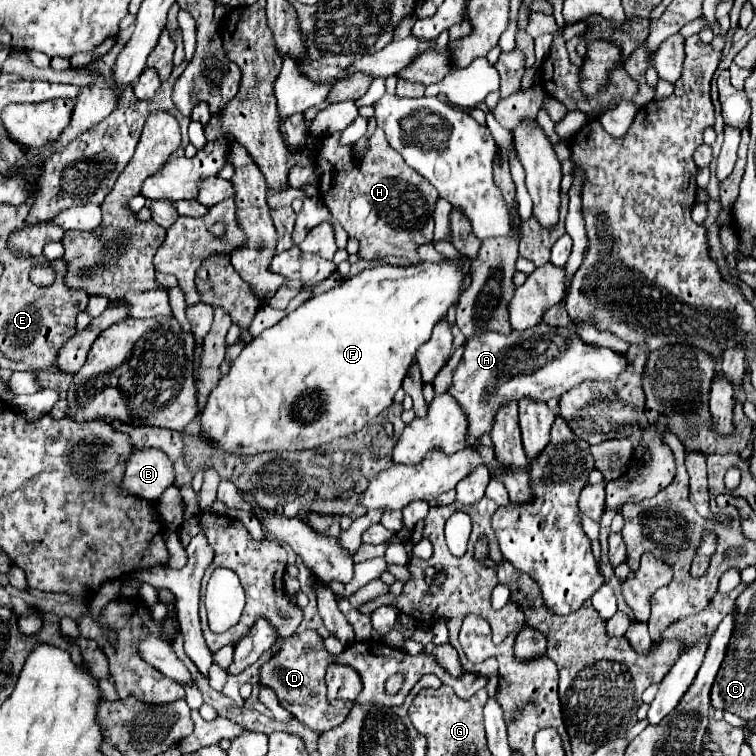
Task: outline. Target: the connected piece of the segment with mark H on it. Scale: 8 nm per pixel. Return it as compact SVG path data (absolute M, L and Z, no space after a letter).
M381 128L369 136L365 154L359 162L355 158L355 146L341 144L339 138L341 132L323 138L317 154L317 166L321 172L319 192L331 216L341 222L349 236L361 242L361 258L401 256L415 262L415 248L433 240L431 212L439 198L437 190L429 180L405 164L399 152L389 146Z

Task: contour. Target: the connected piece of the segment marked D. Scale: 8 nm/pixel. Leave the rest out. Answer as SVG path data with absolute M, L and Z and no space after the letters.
M305 630L301 634L295 634L291 638L287 638L281 646L281 650L261 666L261 682L271 686L277 696L279 696L279 704L291 712L293 716L297 716L301 722L305 722L307 726L311 726L317 732L327 732L335 726L339 726L349 710L351 710L351 702L347 700L329 700L327 698L327 686L325 686L325 668L327 663L327 650L321 646L319 634L315 630Z

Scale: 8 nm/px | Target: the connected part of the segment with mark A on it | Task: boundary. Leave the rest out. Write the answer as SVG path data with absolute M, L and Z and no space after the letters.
M545 322L509 336L485 332L469 338L463 358L453 372L453 386L449 394L457 398L469 416L469 446L475 446L481 434L491 430L491 420L497 408L511 400L529 396L533 400L549 400L565 394L569 388L585 380L613 382L629 366L629 356L611 352L611 348L585 344L577 340L577 332L569 326L553 328Z

